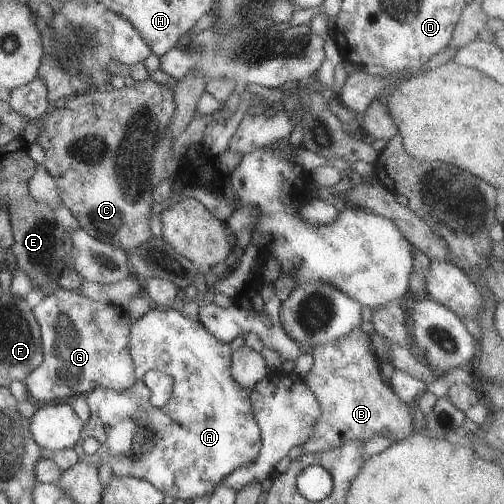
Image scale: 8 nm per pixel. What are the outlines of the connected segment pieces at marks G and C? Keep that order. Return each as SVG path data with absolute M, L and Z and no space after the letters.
M57 286L30 311L39 326L42 361L23 384L37 404L84 397L97 386L125 390L135 382L128 349L131 320L124 307L89 300L74 290Z
M146 78L141 82L134 84L128 83L124 87L119 89L111 89L105 85L95 86L91 90L87 91L83 95L76 93L74 98L66 100L66 103L62 108L56 108L53 106L51 112L45 112L41 117L41 134L37 136L35 143L41 146L44 152L43 168L49 173L49 176L53 178L59 190L59 200L64 208L67 208L71 215L77 221L77 224L81 230L85 230L93 240L100 240L107 244L112 244L125 252L137 248L139 244L143 244L145 240L150 237L149 225L147 224L147 217L149 216L149 208L153 204L153 188L163 180L171 181L173 178L177 178L177 173L182 169L183 164L186 162L186 157L177 158L177 160L171 159L172 154L172 141L165 136L165 128L167 126L169 118L173 114L173 92L171 92L171 86L163 86L163 84L157 84L151 78Z

